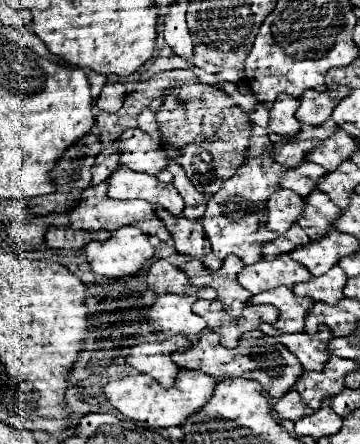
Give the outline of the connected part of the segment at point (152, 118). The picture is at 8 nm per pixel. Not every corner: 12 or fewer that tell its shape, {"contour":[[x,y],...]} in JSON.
{"contour":[[146,107],[138,115],[138,127],[150,137],[160,139],[156,111]]}

